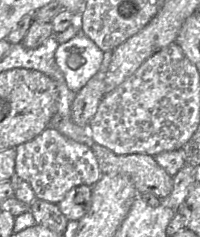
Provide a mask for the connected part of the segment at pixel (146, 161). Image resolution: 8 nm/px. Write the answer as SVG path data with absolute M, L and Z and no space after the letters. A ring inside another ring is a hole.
M97 143L91 144L91 150L102 174L128 177L139 194L152 193L163 199L171 193L173 177L153 156L140 153L118 155Z

